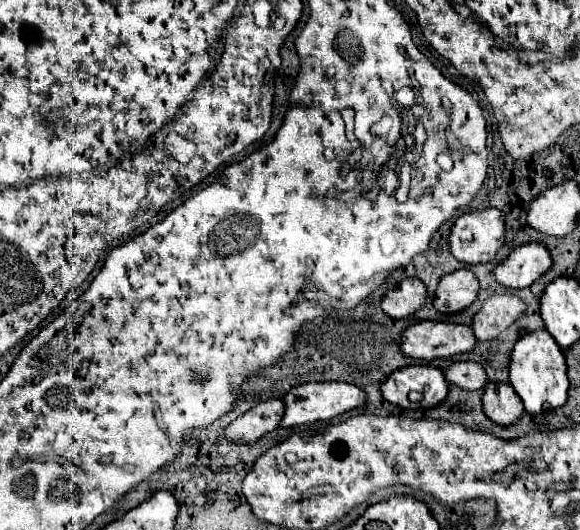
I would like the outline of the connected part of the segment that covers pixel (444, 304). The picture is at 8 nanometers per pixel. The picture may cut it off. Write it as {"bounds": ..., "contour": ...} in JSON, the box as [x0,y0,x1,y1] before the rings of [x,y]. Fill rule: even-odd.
{"bounds":[433,268,479,314],"contour":[[[465,268],[455,270],[443,276],[443,280],[439,280],[433,306],[441,314],[455,314],[465,310],[477,298],[477,292],[479,292],[479,282],[475,274]]]}

